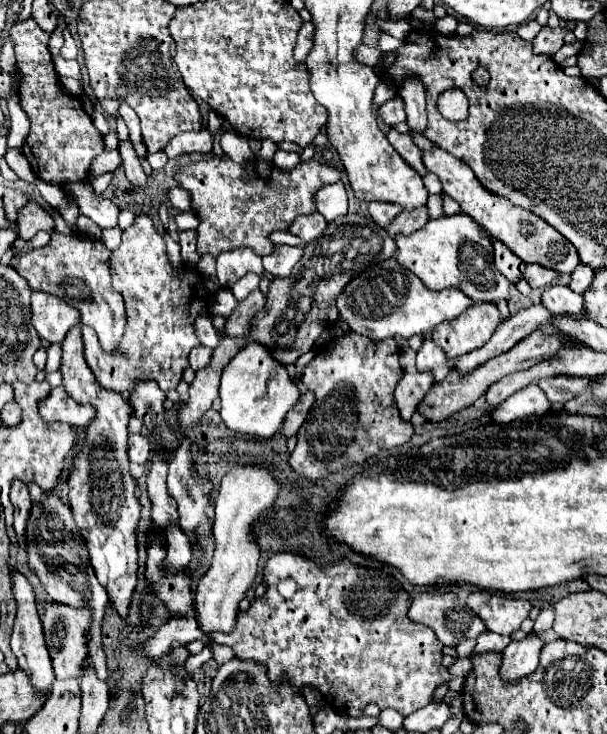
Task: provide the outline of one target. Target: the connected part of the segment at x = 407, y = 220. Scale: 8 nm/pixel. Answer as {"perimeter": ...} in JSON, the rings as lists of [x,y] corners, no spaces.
{"perimeter":[[[422,205],[422,207],[416,207],[416,209],[404,209],[396,219],[394,223],[390,223],[390,227],[386,229],[390,233],[390,237],[394,237],[396,233],[412,233],[416,229],[422,229],[426,223],[428,223],[428,207]]]}

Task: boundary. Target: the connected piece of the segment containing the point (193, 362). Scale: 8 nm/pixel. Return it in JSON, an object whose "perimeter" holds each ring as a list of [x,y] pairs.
{"perimeter":[[[196,345],[196,347],[190,351],[190,357],[188,357],[188,359],[190,359],[190,367],[192,367],[194,371],[206,367],[208,361],[210,361],[210,355],[212,355],[212,349],[202,347],[202,345]]]}

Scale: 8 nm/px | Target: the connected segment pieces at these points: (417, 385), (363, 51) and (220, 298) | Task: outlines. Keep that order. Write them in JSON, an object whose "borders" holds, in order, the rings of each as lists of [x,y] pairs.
{"borders":[[[[406,373],[398,381],[394,397],[400,409],[400,417],[404,421],[410,421],[410,417],[416,411],[416,403],[420,403],[420,399],[430,391],[432,385],[434,385],[434,379],[432,375],[426,375],[426,373],[414,373],[414,375]]],[[[362,45],[362,47],[358,47],[358,59],[362,59],[362,63],[374,67],[378,63],[378,59],[380,59],[380,51]]],[[[220,289],[218,293],[216,293],[216,297],[214,297],[214,301],[212,301],[212,305],[210,305],[210,315],[222,315],[222,317],[230,317],[230,313],[232,313],[232,309],[238,305],[238,301],[236,301],[236,297],[232,295],[232,291],[230,289]]]]}

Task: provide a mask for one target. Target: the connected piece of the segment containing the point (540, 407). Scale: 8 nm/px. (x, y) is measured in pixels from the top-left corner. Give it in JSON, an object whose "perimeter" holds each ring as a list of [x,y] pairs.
{"perimeter":[[[528,385],[522,391],[508,397],[492,411],[492,419],[498,423],[510,423],[530,415],[544,415],[550,409],[550,401],[538,385]]]}

